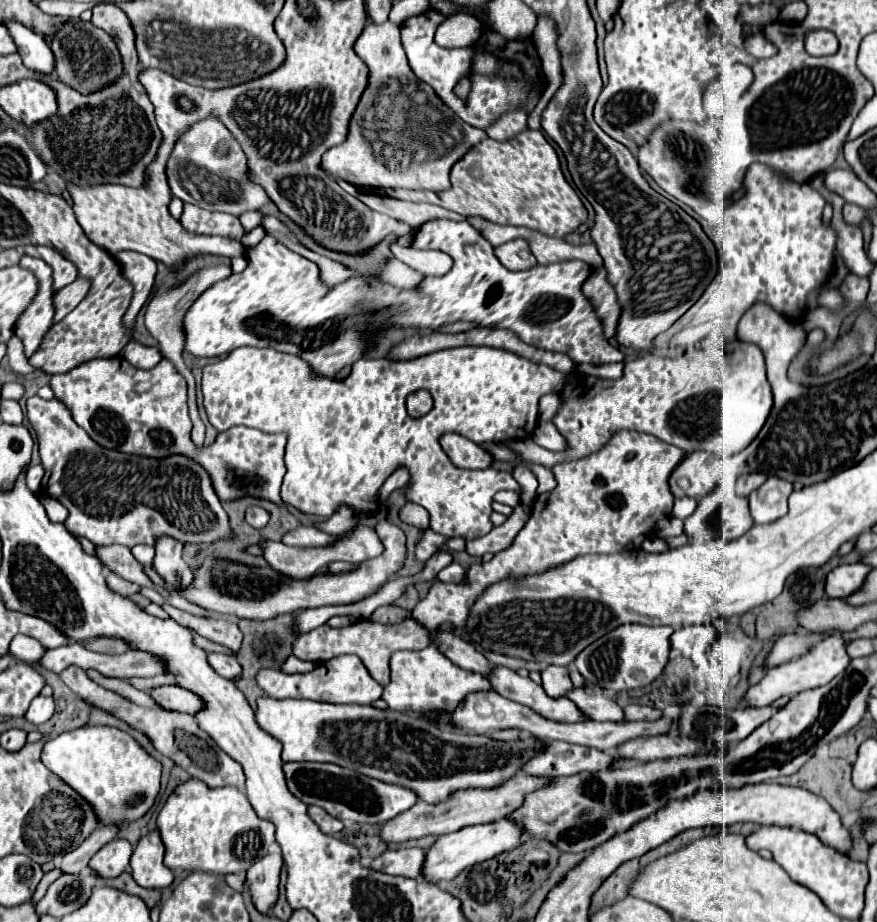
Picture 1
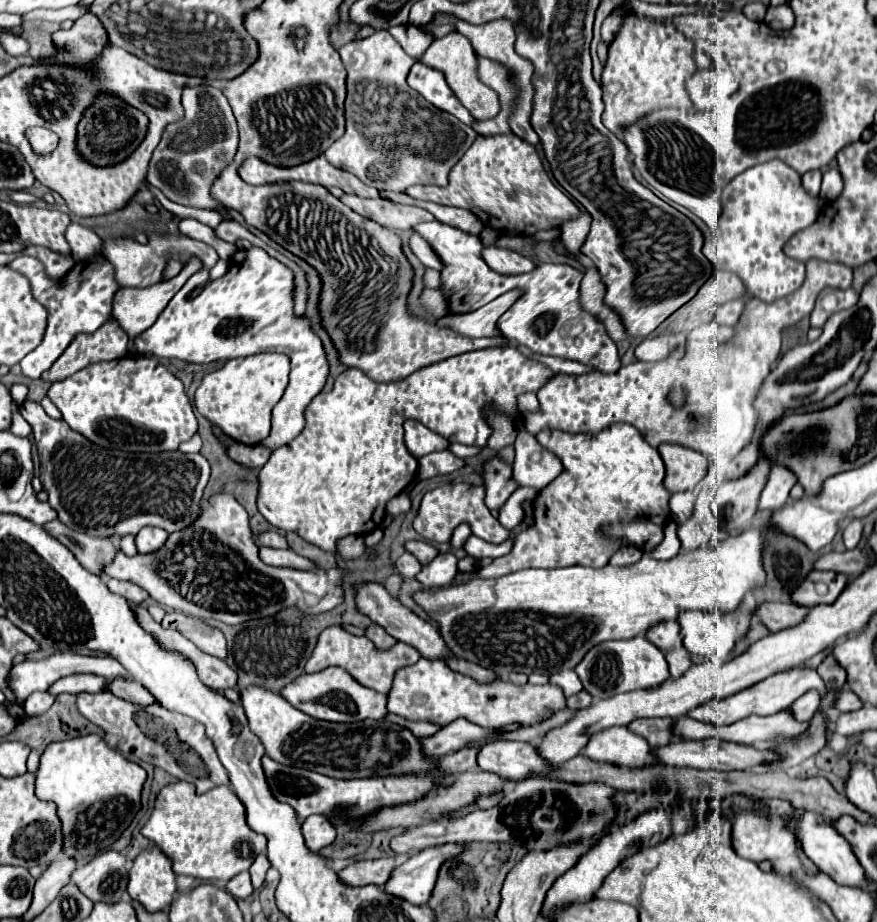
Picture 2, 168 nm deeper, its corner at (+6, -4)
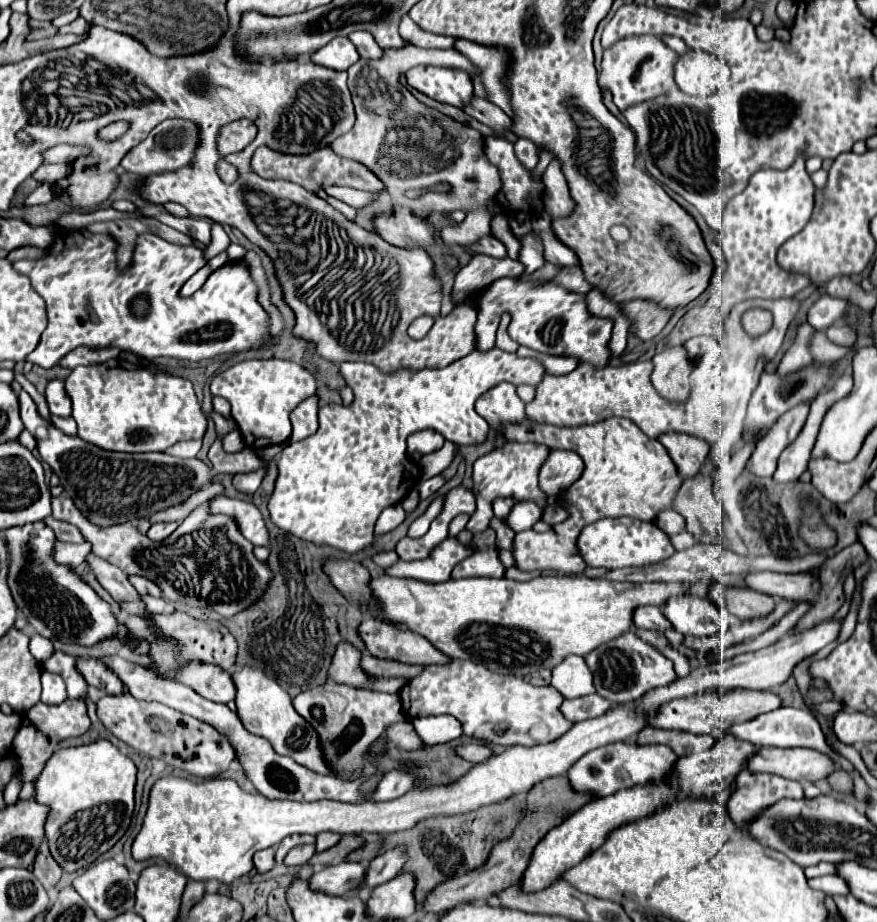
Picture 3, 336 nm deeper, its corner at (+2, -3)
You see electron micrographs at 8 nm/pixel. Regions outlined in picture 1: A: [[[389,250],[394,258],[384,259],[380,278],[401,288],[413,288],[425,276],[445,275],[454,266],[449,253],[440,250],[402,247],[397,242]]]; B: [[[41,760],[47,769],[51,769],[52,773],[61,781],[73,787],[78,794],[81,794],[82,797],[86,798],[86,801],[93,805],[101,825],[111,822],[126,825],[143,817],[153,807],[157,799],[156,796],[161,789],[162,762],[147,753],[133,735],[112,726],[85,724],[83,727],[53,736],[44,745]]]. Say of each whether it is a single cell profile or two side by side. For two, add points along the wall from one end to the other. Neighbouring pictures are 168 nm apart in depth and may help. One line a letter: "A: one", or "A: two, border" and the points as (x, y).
A: two, border (394, 258), (405, 262), (424, 276)
B: one

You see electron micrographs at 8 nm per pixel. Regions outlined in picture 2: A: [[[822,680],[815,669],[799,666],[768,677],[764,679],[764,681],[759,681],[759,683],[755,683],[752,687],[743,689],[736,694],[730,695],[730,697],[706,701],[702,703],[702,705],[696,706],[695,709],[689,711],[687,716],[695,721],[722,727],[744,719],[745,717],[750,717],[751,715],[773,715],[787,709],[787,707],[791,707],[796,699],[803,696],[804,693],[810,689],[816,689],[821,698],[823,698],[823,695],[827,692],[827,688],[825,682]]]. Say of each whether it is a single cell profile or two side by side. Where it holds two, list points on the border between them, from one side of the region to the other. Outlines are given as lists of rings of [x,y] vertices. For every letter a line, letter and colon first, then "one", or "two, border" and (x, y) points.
A: one

